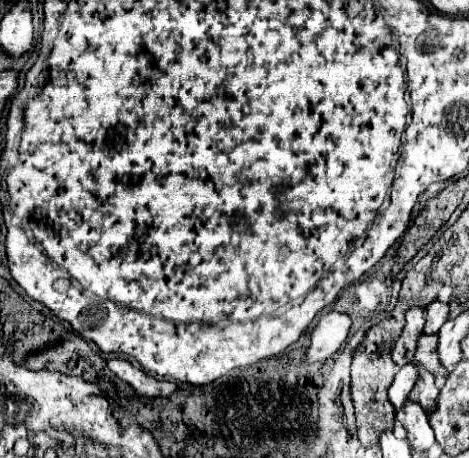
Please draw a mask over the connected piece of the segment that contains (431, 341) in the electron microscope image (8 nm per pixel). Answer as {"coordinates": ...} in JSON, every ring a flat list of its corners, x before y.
{"coordinates":[[421,334,417,340,417,352,415,352,415,360,421,362,429,372,433,372,439,380,443,380,447,376,447,370,441,368,439,360,437,360,437,334,429,336,429,334]]}

